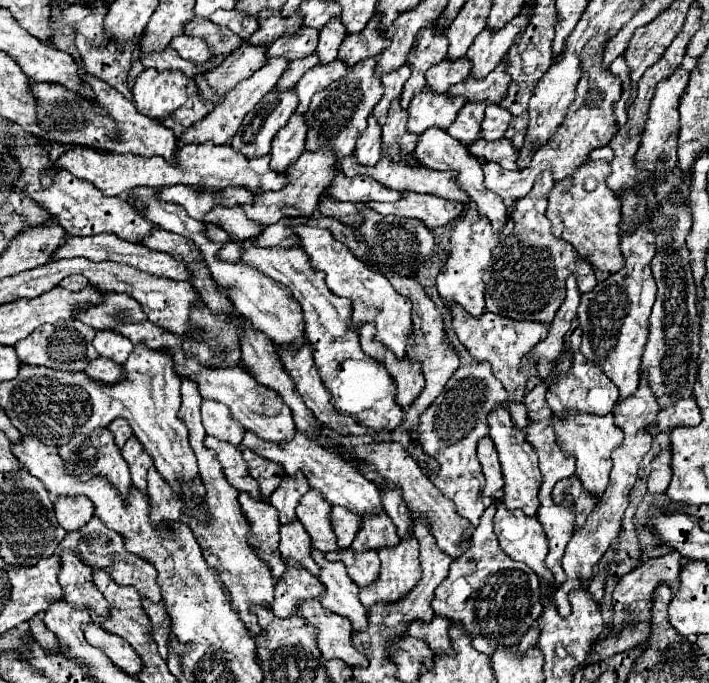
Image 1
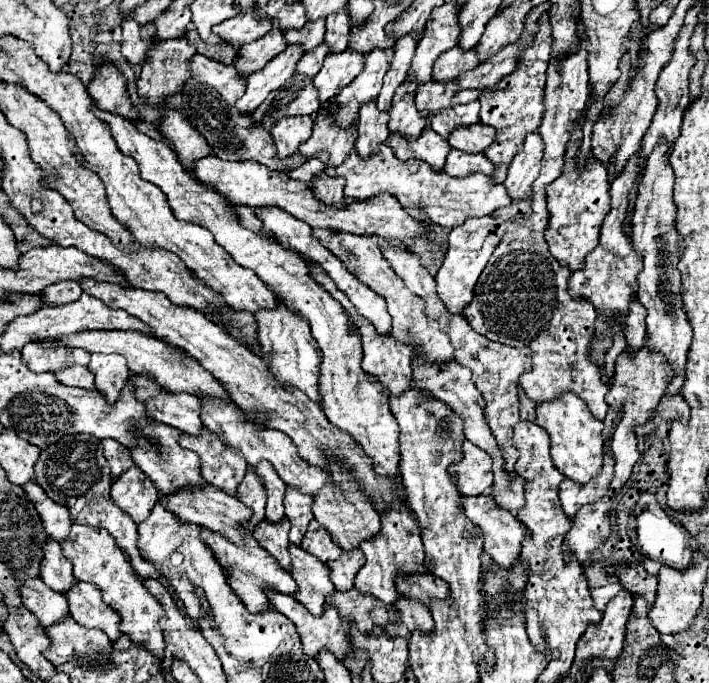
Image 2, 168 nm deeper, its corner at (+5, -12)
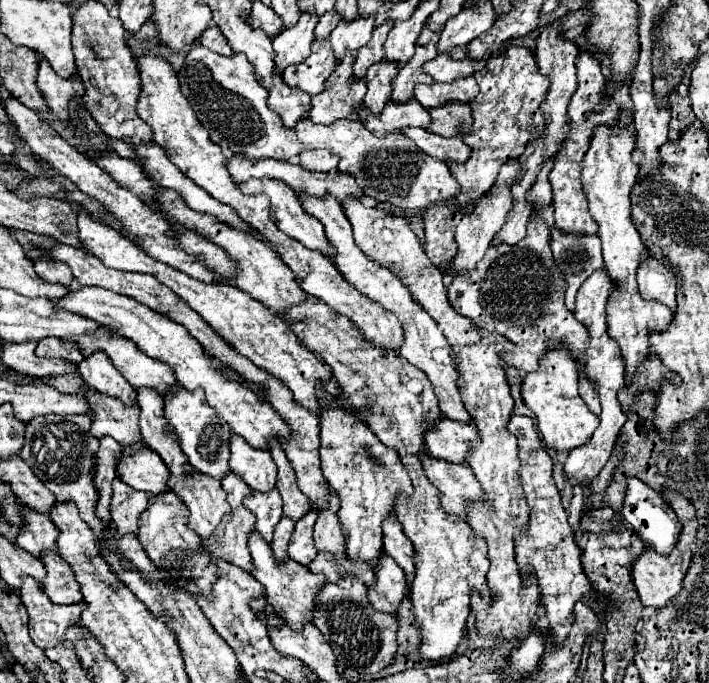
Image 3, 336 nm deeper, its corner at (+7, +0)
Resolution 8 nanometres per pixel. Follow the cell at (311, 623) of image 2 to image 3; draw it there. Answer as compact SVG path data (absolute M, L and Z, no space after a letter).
M254 530L250 534L250 554L252 554L252 562L254 562L254 570L252 576L266 588L268 592L268 604L280 612L280 616L288 622L288 626L296 632L300 632L300 628L304 628L306 622L312 622L312 616L316 612L316 600L318 600L318 592L324 586L324 576L320 574L312 574L308 568L300 566L294 560L288 560L286 564L276 564L272 548L268 546L268 542Z

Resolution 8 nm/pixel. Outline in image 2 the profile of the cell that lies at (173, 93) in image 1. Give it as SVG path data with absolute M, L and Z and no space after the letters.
M186 34L172 40L160 40L158 36L152 38L152 46L146 52L146 60L142 64L142 74L138 80L138 94L150 104L158 106L170 94L182 90L184 82L190 78L190 58L196 54L196 48L188 44Z

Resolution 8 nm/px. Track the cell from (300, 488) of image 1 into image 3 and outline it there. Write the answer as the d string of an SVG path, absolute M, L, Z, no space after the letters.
M232 434L230 436L230 468L232 472L236 474L242 474L244 482L252 488L252 490L258 490L258 492L268 492L276 486L276 464L272 464L272 456L268 450L258 450L258 448L252 448L250 444L246 444L244 438Z

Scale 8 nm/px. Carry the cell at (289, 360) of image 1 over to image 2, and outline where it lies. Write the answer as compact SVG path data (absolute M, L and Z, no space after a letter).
M280 298L278 306L272 310L258 310L254 316L258 320L258 338L262 344L262 358L270 364L270 372L284 384L284 386L296 386L302 390L310 400L320 404L318 396L318 364L320 364L320 352L316 346L316 340L310 334L308 320L290 310Z

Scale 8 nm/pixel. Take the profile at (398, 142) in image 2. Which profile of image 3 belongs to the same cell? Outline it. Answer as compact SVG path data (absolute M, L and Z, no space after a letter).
M410 100L408 104L394 104L388 102L382 114L376 118L368 114L362 106L358 110L358 116L362 118L364 126L380 136L386 136L390 132L400 132L404 128L428 128L430 124L430 112L418 104L416 100Z

